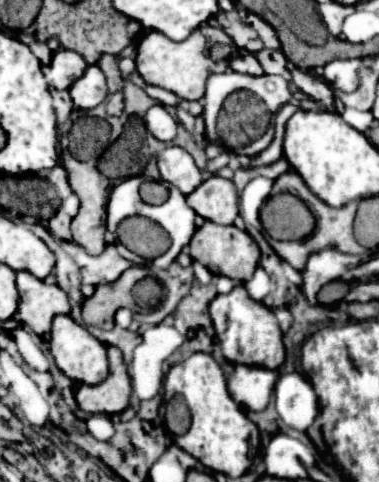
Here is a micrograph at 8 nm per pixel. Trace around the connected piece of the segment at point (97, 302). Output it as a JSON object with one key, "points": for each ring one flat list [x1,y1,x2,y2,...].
{"points":[[146,266,128,268,116,282,96,286,96,292,84,300,82,320,86,326,98,326,104,330,114,328,114,314,118,308,138,310,132,298,132,286,148,276]]}

